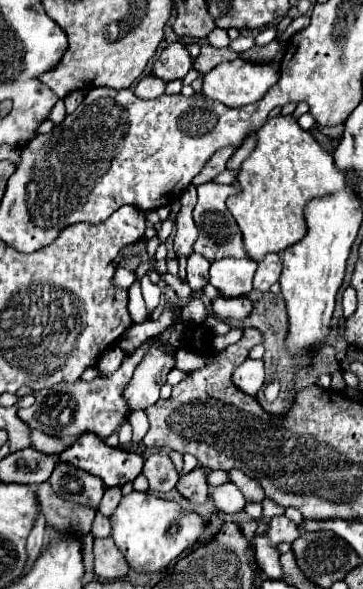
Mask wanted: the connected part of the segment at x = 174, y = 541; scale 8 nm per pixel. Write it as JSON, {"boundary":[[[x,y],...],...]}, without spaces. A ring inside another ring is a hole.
{"boundary":[[[131,492],[123,496],[117,510],[111,514],[113,540],[117,548],[125,554],[129,566],[137,572],[157,572],[167,568],[185,550],[193,548],[203,536],[207,520],[195,512],[183,510],[173,500],[157,498],[149,492]]]}

